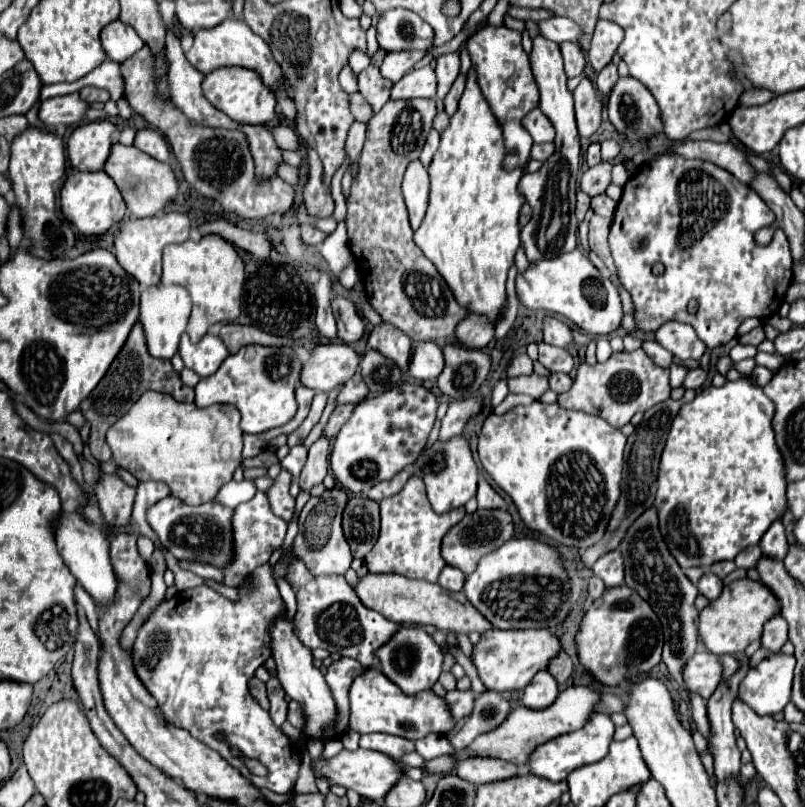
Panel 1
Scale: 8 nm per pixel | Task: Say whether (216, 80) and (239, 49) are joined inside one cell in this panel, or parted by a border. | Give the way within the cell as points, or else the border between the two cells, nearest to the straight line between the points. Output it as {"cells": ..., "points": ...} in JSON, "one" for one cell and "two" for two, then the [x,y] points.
{"cells":"two","points":[[204,74],[224,66],[244,67],[257,71],[263,83],[275,91]]}

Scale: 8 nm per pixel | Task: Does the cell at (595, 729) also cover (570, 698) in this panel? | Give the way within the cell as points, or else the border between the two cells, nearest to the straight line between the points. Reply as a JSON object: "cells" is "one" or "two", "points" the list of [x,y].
{"cells":"two","points":[[527,771],[530,768],[531,755],[539,745],[547,743],[547,741],[559,737],[559,735],[578,731],[588,723],[588,720],[596,712]]}

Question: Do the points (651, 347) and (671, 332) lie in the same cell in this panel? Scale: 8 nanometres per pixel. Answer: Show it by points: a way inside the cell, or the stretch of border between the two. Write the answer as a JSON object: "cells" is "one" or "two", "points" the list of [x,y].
{"cells":"two","points":[[653,336],[665,349],[667,349],[667,351],[670,351],[674,356]]}

